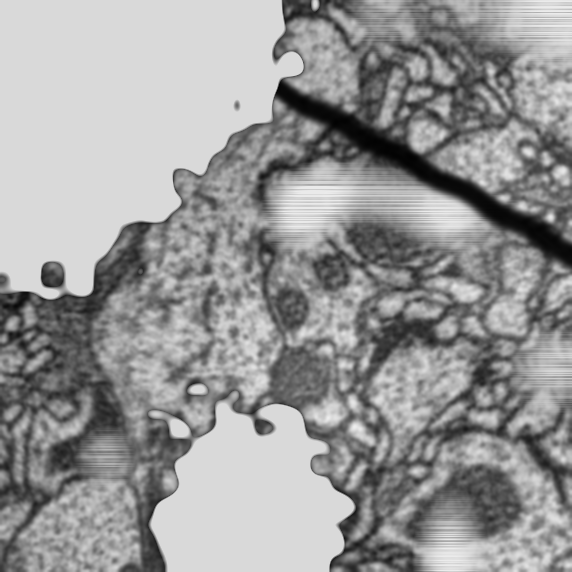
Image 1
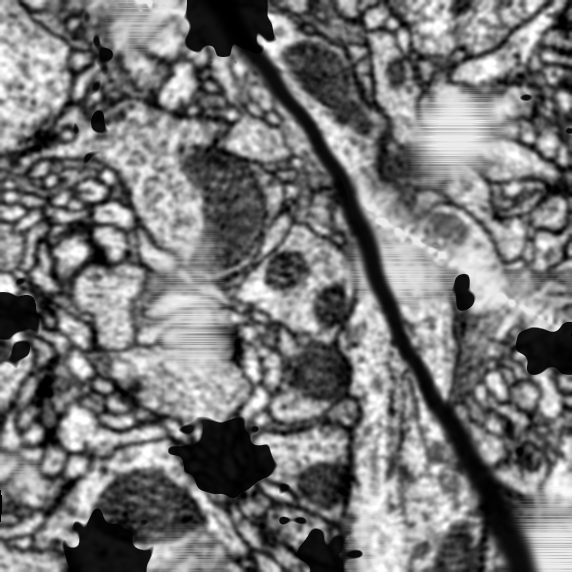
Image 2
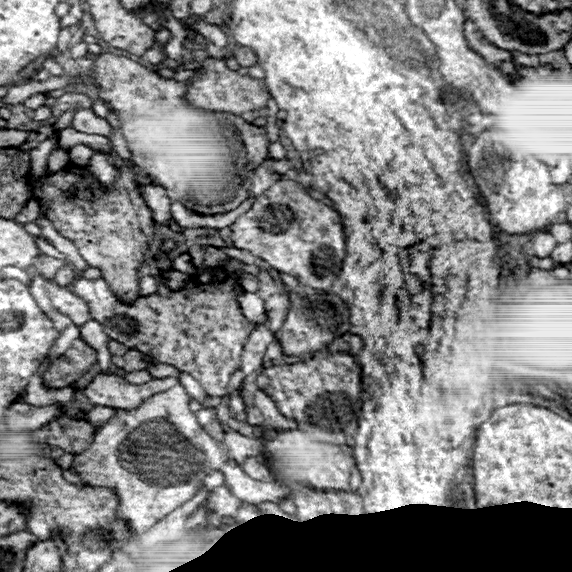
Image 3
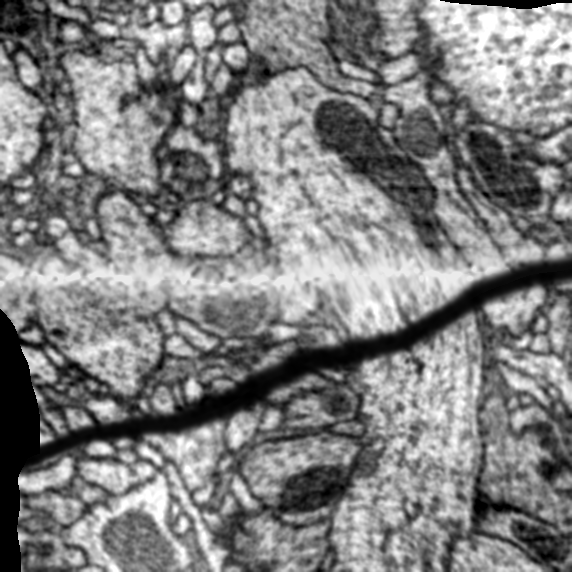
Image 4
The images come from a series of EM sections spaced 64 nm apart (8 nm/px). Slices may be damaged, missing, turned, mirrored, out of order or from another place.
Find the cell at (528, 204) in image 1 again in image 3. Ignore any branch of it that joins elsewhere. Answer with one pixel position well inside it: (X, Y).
(85, 122)

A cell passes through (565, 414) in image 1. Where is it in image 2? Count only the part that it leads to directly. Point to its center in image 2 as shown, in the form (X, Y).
(53, 463)

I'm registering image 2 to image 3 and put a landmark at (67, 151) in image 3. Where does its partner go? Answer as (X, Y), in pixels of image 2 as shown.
(74, 221)

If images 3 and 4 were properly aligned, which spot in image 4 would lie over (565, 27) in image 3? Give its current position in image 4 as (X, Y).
(560, 187)

